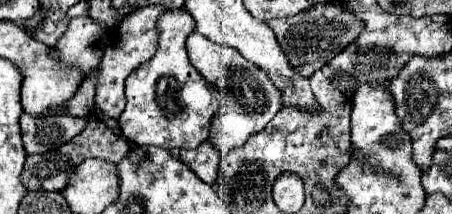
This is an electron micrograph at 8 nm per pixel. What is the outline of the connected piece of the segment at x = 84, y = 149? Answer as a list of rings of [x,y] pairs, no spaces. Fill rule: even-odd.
[[[91,109],[87,113],[87,125],[85,129],[73,137],[69,143],[61,145],[57,151],[51,153],[39,153],[39,155],[29,155],[21,173],[23,185],[29,191],[63,191],[67,187],[67,179],[71,175],[71,171],[75,171],[75,167],[79,167],[79,163],[83,163],[87,157],[99,157],[105,161],[119,161],[129,153],[129,141],[125,139],[125,135],[119,129],[119,121],[111,119],[107,115],[103,115],[103,111]]]

